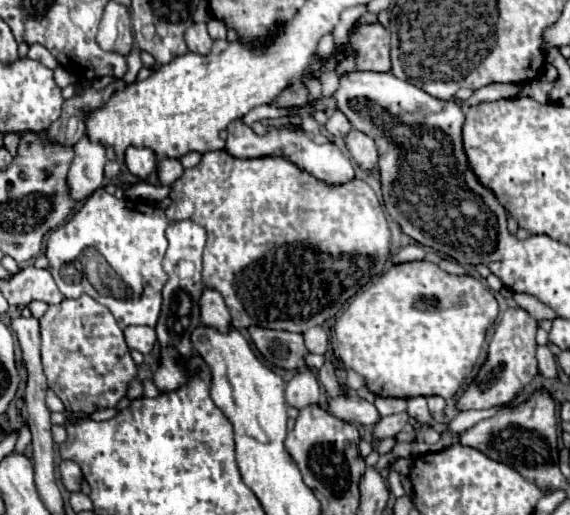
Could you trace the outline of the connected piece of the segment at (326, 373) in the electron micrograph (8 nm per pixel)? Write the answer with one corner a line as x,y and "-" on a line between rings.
326,362
320,370
318,370
318,378
320,378
320,384
324,386
324,390
328,392
328,396
342,396
348,392
346,386
342,386
334,374
334,364
332,362

